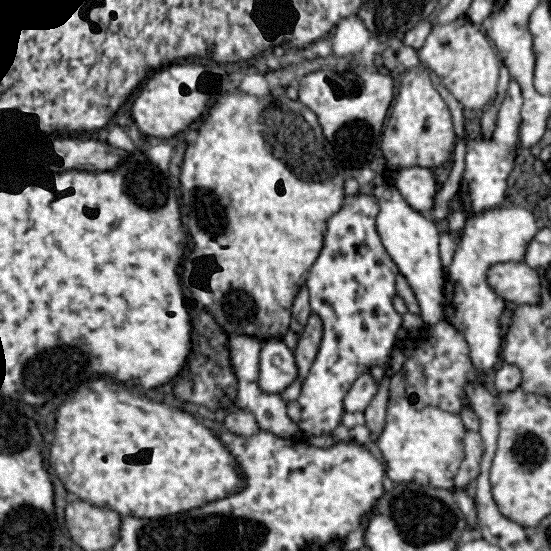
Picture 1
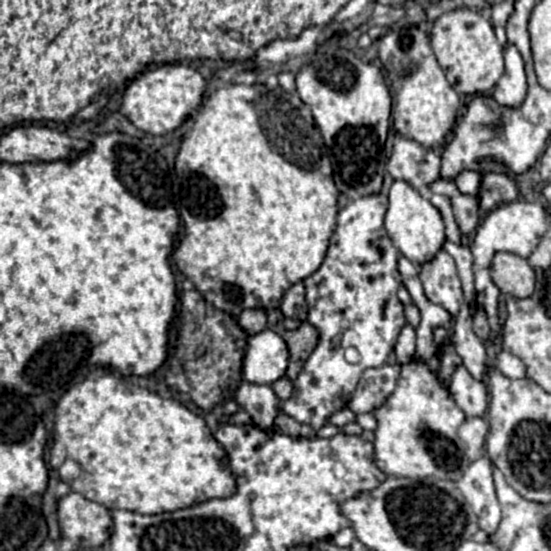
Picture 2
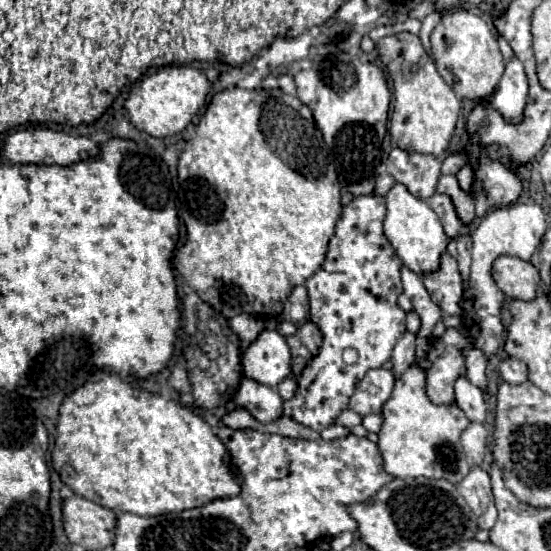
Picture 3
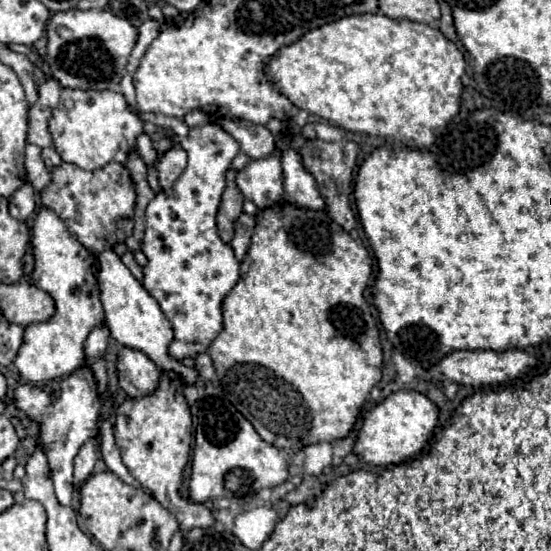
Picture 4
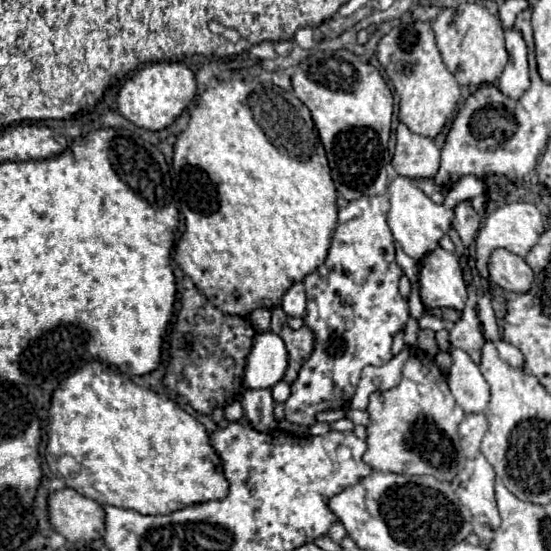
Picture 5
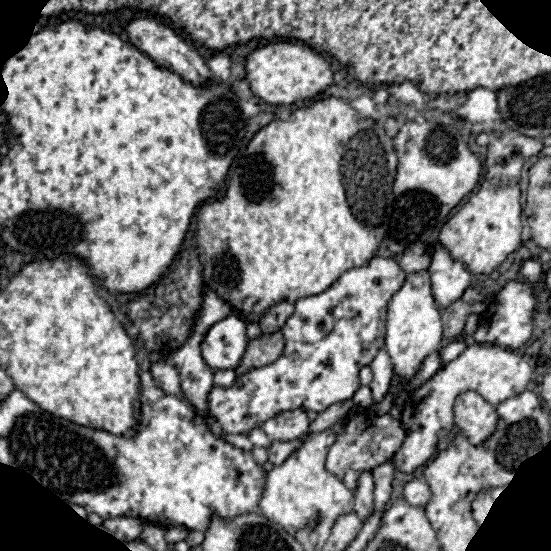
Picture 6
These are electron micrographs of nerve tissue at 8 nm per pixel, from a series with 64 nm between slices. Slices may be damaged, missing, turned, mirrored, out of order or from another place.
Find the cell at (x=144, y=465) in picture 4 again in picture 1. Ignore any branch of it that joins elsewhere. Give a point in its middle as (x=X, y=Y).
(x=419, y=133)

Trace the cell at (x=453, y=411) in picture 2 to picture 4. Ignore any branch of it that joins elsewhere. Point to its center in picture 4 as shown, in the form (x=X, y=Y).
(x=89, y=129)

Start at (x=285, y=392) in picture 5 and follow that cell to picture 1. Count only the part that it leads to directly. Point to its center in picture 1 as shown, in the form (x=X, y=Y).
(x=291, y=393)

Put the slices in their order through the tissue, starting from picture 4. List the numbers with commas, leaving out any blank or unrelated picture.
4, 1, 6, 3, 2, 5

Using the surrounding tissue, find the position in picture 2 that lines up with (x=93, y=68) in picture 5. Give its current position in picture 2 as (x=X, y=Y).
(x=93, y=67)

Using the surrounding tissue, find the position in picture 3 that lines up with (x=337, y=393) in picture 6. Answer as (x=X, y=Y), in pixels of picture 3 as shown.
(x=393, y=338)

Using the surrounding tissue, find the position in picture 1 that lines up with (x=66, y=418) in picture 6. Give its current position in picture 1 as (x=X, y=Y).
(x=174, y=510)

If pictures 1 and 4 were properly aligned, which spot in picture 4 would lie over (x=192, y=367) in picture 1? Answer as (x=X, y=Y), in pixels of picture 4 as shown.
(x=350, y=178)

